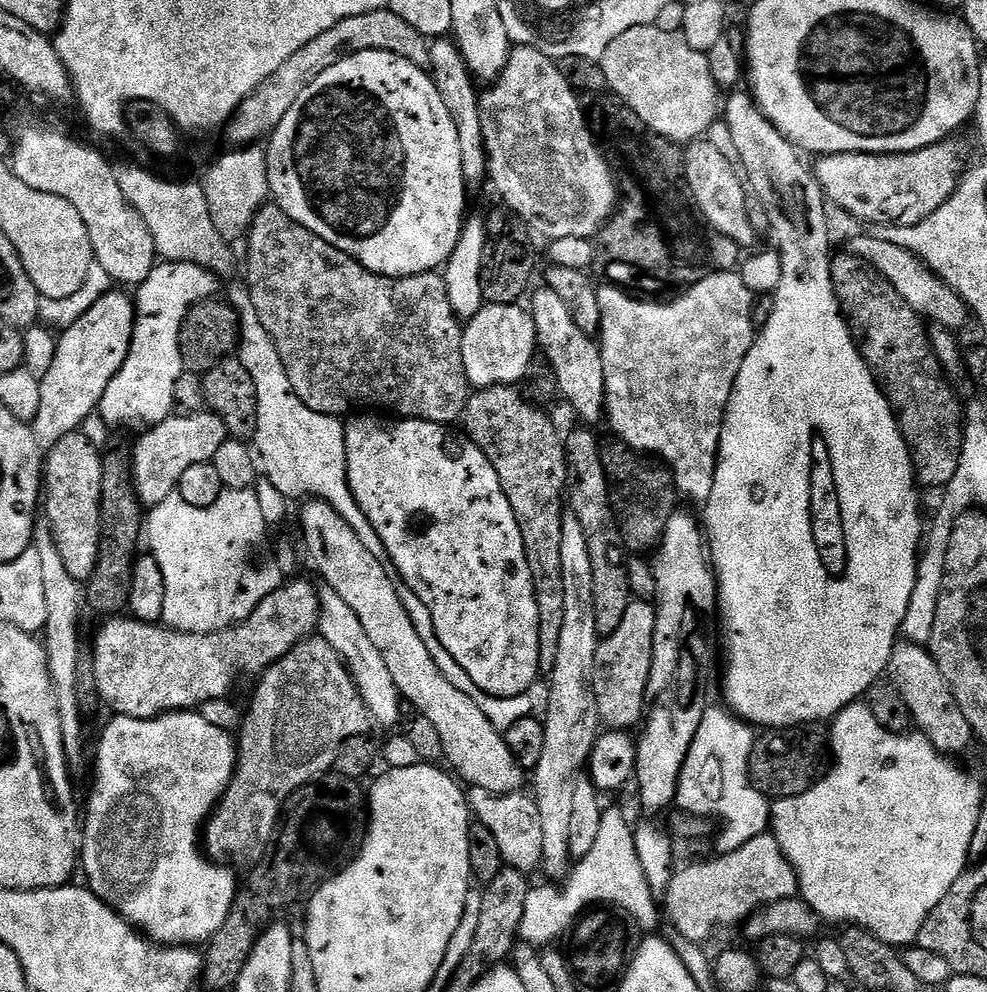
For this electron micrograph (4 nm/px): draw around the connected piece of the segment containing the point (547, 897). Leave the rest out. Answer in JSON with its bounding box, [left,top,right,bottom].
[518,808,660,948]

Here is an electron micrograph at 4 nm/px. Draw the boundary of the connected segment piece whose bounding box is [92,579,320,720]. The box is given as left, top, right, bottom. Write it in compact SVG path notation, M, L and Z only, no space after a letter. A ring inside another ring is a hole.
M292 580L281 584L270 598L263 600L241 624L223 628L220 632L178 632L160 624L143 624L141 620L117 614L103 621L92 644L92 676L100 696L117 716L129 716L135 720L149 720L165 712L183 712L199 709L211 700L222 700L233 695L232 687L240 676L263 676L272 664L276 664L295 644L301 644L317 631L320 622L320 593L317 585L308 580Z

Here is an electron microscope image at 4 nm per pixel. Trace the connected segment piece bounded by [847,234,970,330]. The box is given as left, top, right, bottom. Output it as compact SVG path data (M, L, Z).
M864 234L854 237L849 242L847 251L860 260L865 260L871 268L875 268L886 282L890 282L890 286L894 286L894 290L898 290L901 298L924 317L925 321L949 330L961 330L960 328L967 326L968 320L970 324L967 302L910 250L902 246L893 246L890 242L882 242L871 234Z

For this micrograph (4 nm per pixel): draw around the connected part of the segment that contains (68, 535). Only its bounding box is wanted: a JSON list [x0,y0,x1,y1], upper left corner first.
[42,431,104,582]

